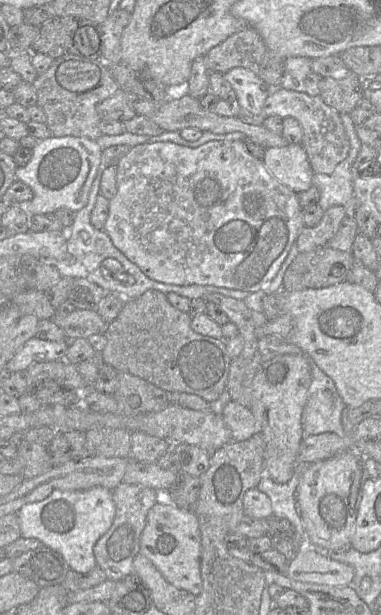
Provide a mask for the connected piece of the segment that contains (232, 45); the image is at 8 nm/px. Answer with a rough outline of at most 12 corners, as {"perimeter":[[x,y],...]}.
{"perimeter":[[251,27],[206,55],[210,71],[251,70],[278,88],[286,59]]}

